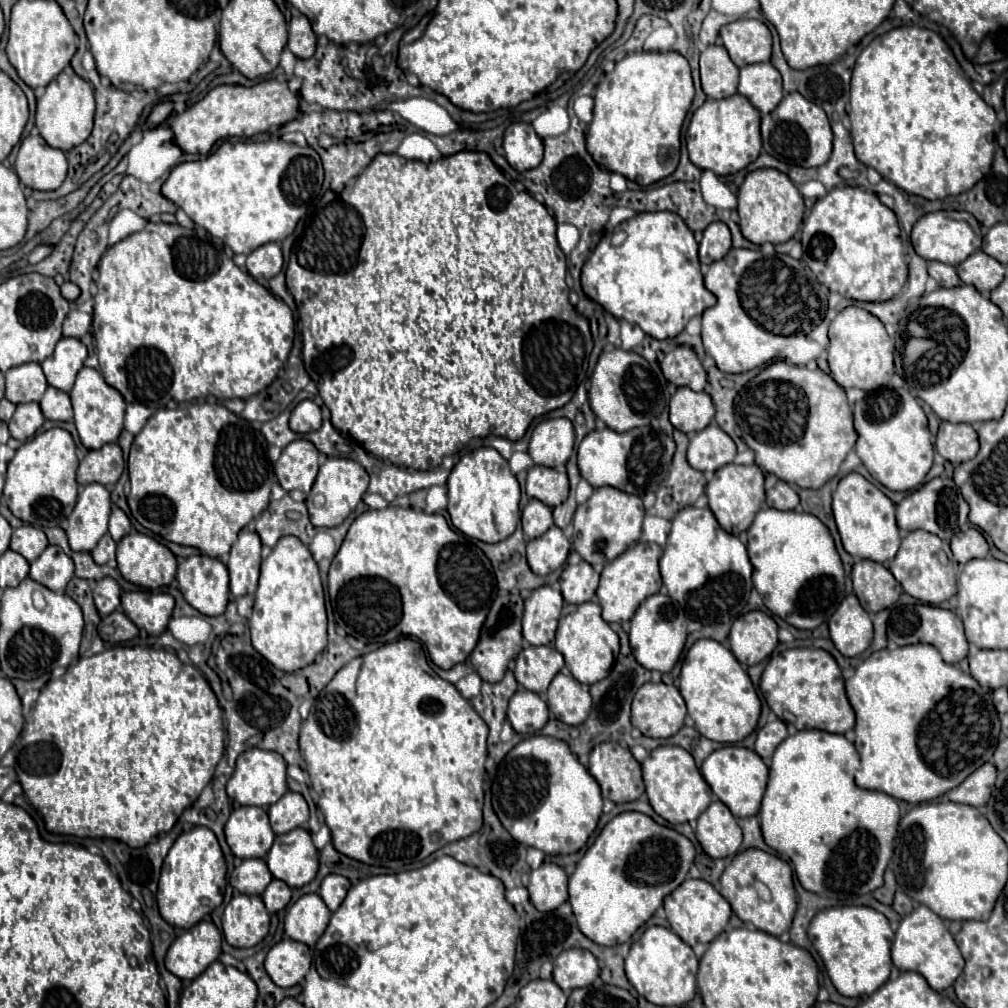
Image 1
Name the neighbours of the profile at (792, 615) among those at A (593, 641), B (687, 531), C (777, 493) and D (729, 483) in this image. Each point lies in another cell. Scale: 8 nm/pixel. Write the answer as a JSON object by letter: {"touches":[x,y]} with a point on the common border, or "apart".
{"A":"apart","B":{"touches":[749,561]},"C":{"touches":[782,509]},"D":{"touches":[753,518]}}

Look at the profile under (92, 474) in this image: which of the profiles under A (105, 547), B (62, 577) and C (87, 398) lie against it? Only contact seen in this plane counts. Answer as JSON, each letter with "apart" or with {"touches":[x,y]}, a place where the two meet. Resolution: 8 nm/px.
{"A":"apart","B":"apart","C":{"touches":[102,445]}}

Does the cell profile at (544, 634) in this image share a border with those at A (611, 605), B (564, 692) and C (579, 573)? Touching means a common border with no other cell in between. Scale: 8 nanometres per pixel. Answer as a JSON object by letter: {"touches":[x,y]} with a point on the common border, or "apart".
{"A":"apart","B":"apart","C":{"touches":[562,596]}}

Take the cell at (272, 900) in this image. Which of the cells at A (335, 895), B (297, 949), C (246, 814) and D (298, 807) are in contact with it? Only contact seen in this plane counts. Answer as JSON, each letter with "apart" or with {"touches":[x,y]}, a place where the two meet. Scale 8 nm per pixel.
{"A":"apart","B":"apart","C":"apart","D":"apart"}

